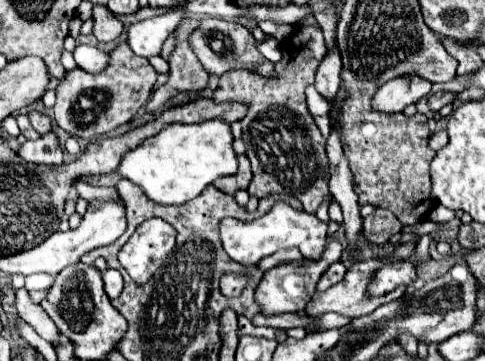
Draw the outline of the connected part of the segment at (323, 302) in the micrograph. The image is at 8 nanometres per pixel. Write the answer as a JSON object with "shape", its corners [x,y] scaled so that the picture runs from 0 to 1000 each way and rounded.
{"shape":[[[751,720],[730,731],[705,781],[693,792],[676,798],[672,809],[647,809],[639,837],[631,842],[631,870],[635,875],[660,875],[672,864],[693,864],[713,881],[734,881],[763,870],[775,859],[784,842],[808,837],[833,814],[833,803],[808,803],[804,814],[792,814],[784,825],[759,825],[751,814],[759,792],[759,759],[784,737],[784,720]]]}

